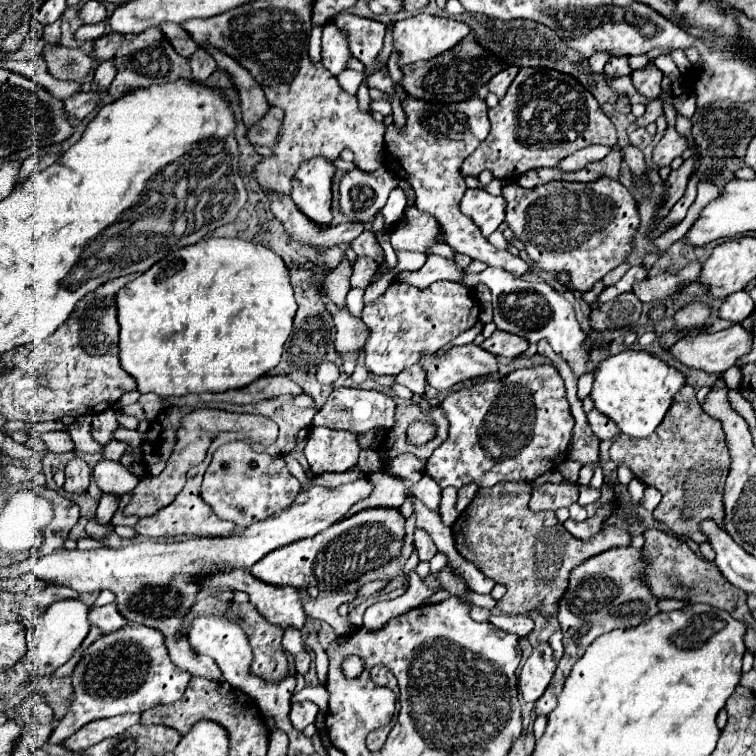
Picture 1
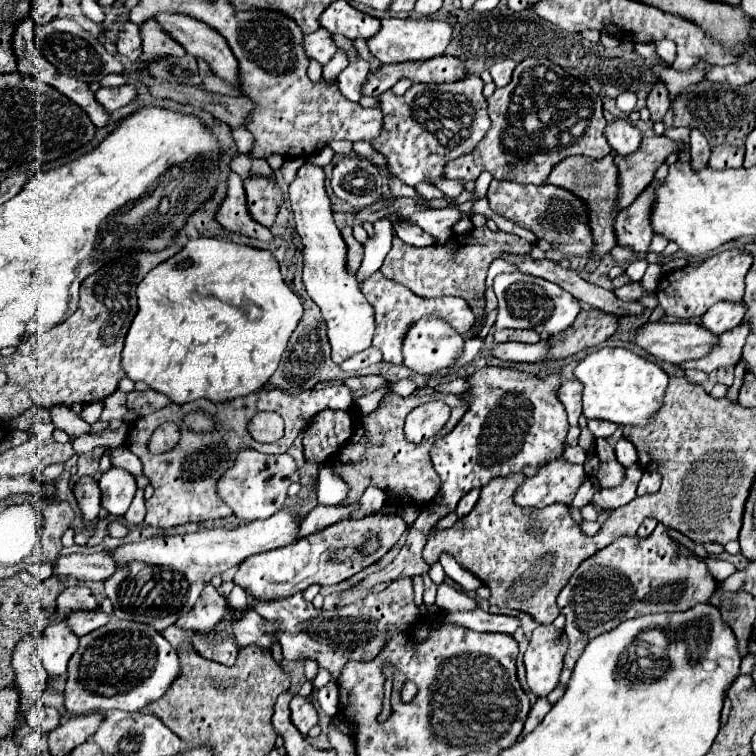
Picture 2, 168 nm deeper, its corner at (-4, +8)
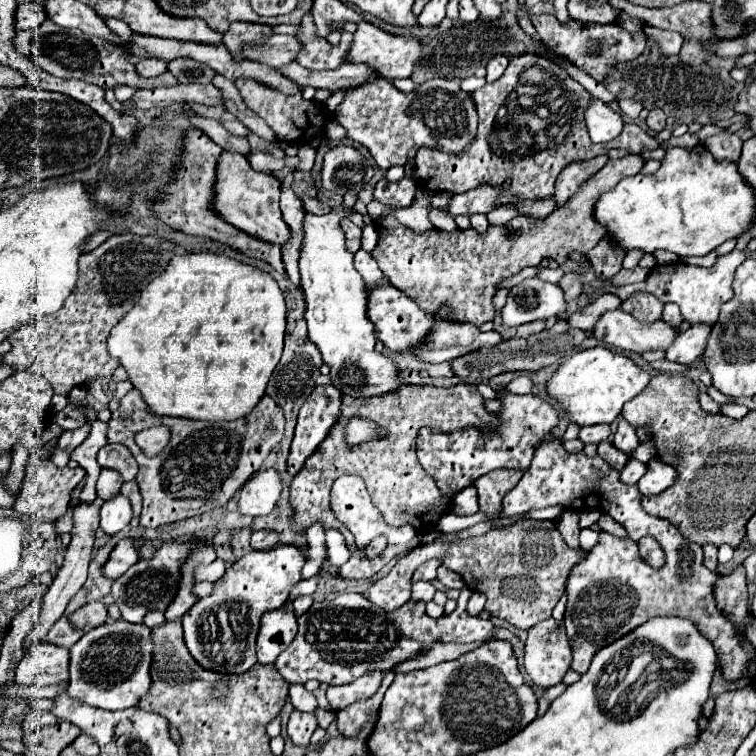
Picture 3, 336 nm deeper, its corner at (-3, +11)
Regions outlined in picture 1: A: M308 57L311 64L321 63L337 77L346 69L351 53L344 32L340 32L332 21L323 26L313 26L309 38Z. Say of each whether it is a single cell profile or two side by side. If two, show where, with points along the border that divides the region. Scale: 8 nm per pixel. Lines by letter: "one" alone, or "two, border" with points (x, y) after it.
A: two, border (323, 27), (320, 36), (321, 62)

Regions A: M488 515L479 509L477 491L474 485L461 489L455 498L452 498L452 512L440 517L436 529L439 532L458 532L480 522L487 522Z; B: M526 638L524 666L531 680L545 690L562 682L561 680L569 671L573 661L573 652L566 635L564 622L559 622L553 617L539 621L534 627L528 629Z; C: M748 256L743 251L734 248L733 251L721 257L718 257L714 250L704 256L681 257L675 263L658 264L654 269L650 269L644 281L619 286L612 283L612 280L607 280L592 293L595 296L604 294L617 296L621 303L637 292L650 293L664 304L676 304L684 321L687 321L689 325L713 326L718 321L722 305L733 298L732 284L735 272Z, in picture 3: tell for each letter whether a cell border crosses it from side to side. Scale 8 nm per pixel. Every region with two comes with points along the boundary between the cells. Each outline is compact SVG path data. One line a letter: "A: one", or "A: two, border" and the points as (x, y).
A: two, border (480, 510), (469, 515), (452, 513)
B: one
C: two, border (718, 257), (712, 265), (708, 266), (699, 266), (679, 260)

